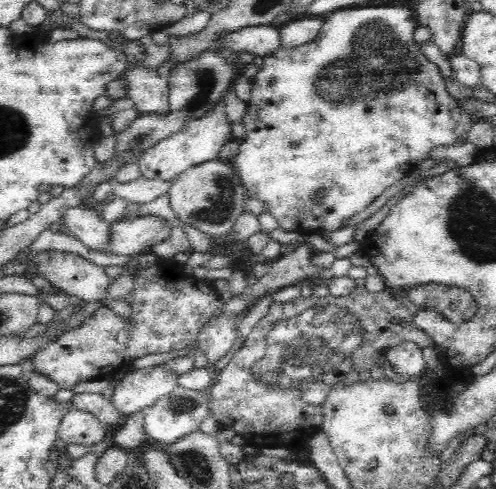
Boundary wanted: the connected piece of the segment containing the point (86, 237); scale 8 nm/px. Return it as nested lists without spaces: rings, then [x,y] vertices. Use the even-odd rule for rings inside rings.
[[[74,206],[61,215],[60,222],[66,226],[66,234],[75,236],[90,250],[108,254],[111,223],[100,217],[101,211]]]

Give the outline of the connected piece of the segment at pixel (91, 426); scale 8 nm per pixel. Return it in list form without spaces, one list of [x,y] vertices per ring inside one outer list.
[[[76,408],[68,410],[68,414],[60,420],[58,438],[66,445],[83,444],[91,447],[107,435],[107,427],[102,427],[95,415]]]

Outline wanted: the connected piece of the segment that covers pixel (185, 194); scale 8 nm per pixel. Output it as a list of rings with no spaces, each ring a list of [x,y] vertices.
[[[217,159],[192,166],[171,182],[168,190],[170,206],[182,224],[198,228],[200,232],[217,239],[225,235],[245,211],[246,190],[229,162]]]

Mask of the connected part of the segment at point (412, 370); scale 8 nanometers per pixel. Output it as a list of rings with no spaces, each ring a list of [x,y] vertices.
[[[402,342],[384,352],[384,365],[388,363],[403,377],[418,377],[427,368],[422,351],[414,342]]]

